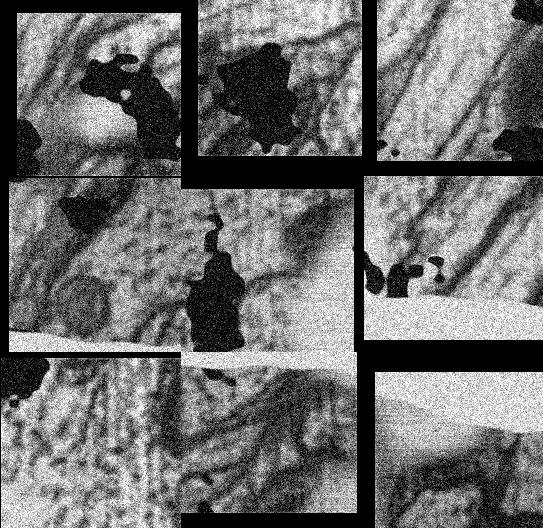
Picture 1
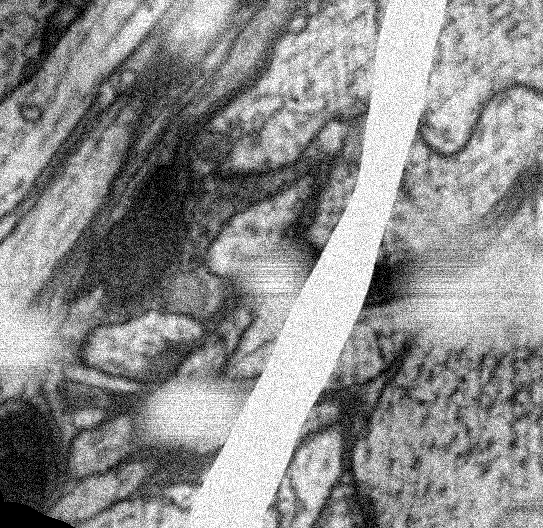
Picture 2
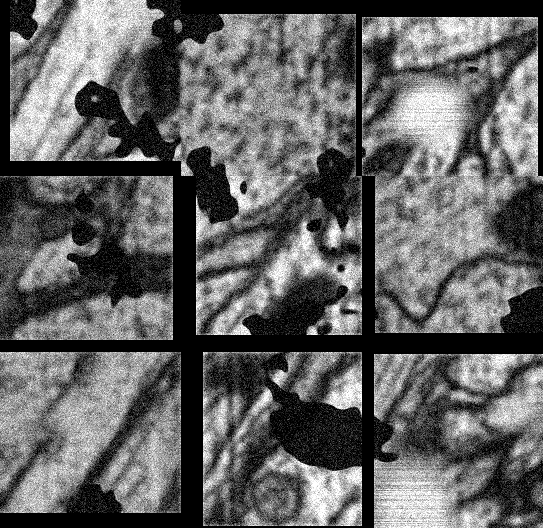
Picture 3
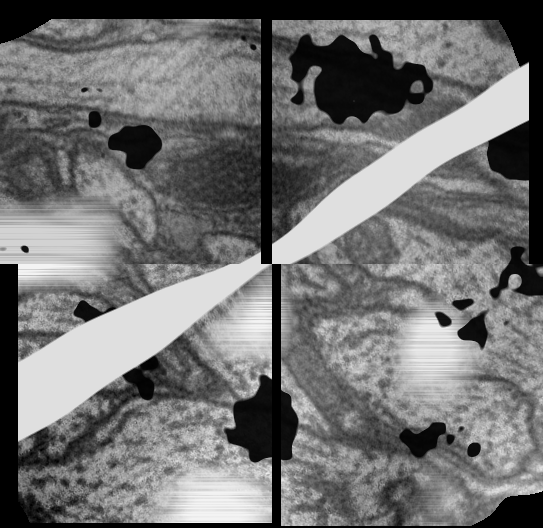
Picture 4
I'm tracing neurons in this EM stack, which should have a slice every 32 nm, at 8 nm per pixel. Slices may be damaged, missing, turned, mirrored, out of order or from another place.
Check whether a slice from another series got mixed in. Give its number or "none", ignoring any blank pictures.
none

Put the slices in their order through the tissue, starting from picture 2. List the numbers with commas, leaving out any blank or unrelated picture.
2, 4, 3, 1

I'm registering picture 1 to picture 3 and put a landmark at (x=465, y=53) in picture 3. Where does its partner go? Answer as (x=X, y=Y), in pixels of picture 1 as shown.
(x=305, y=36)

